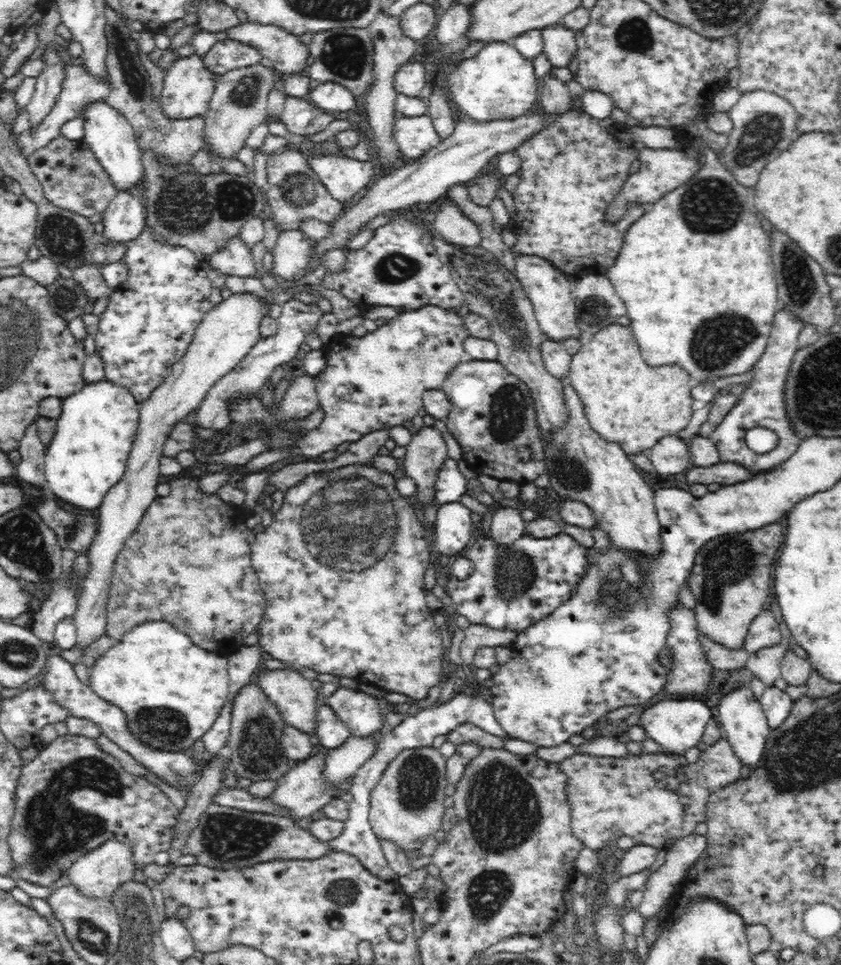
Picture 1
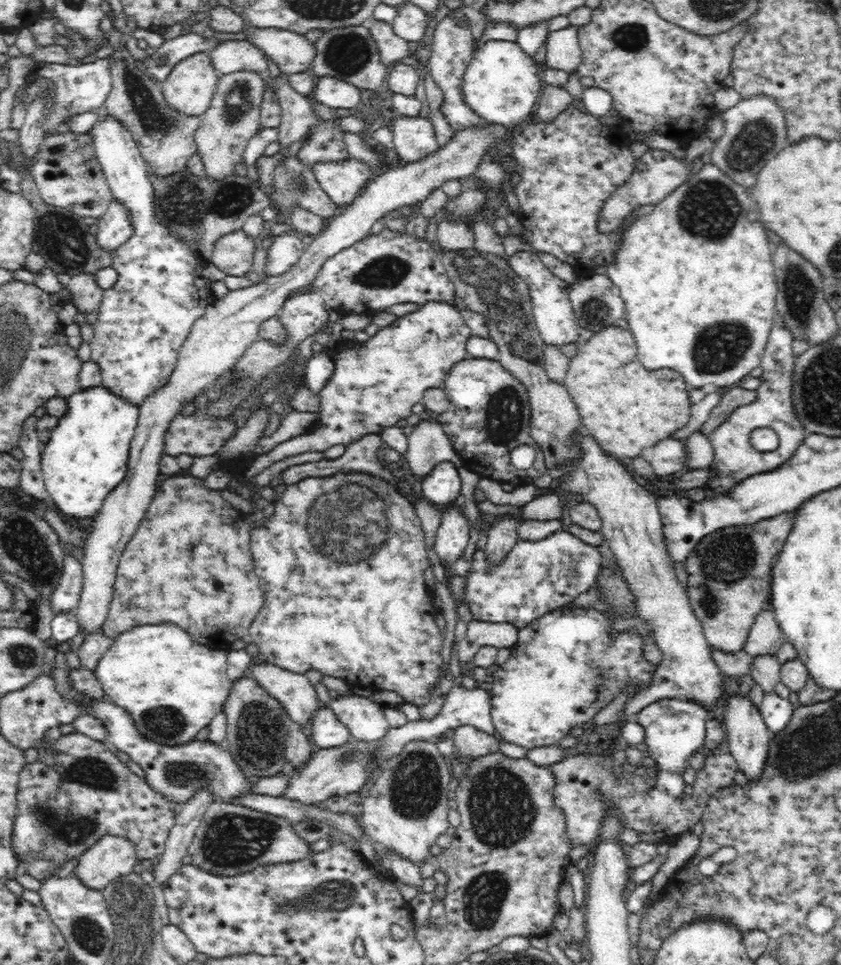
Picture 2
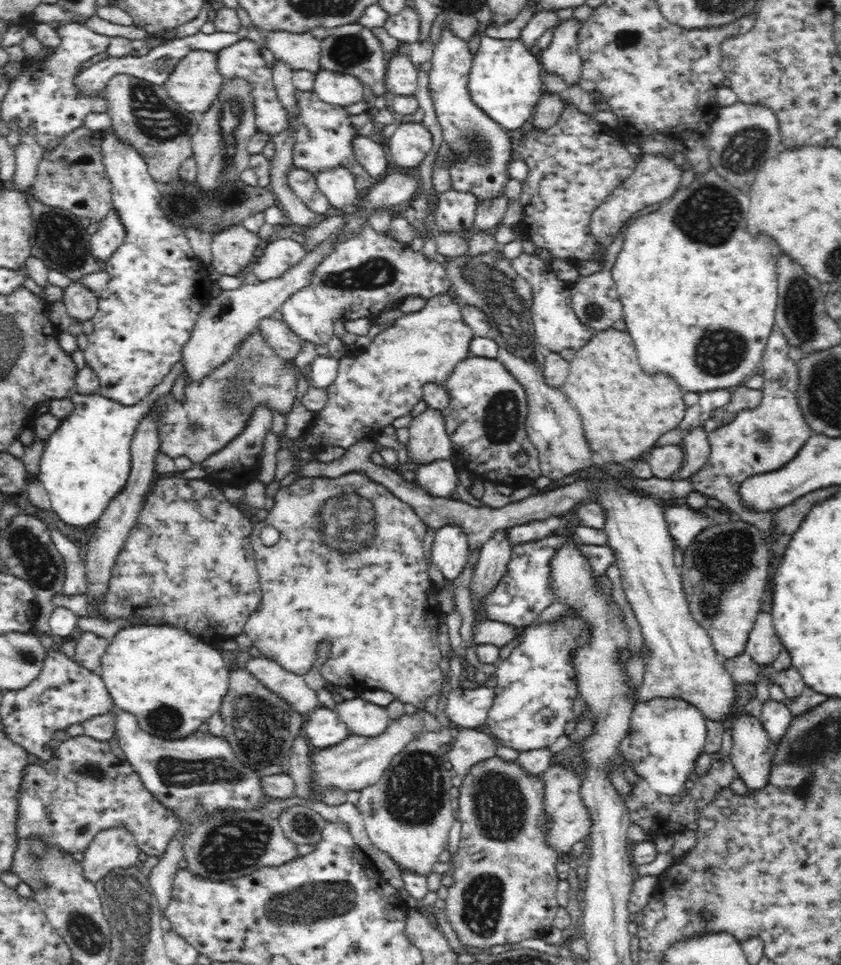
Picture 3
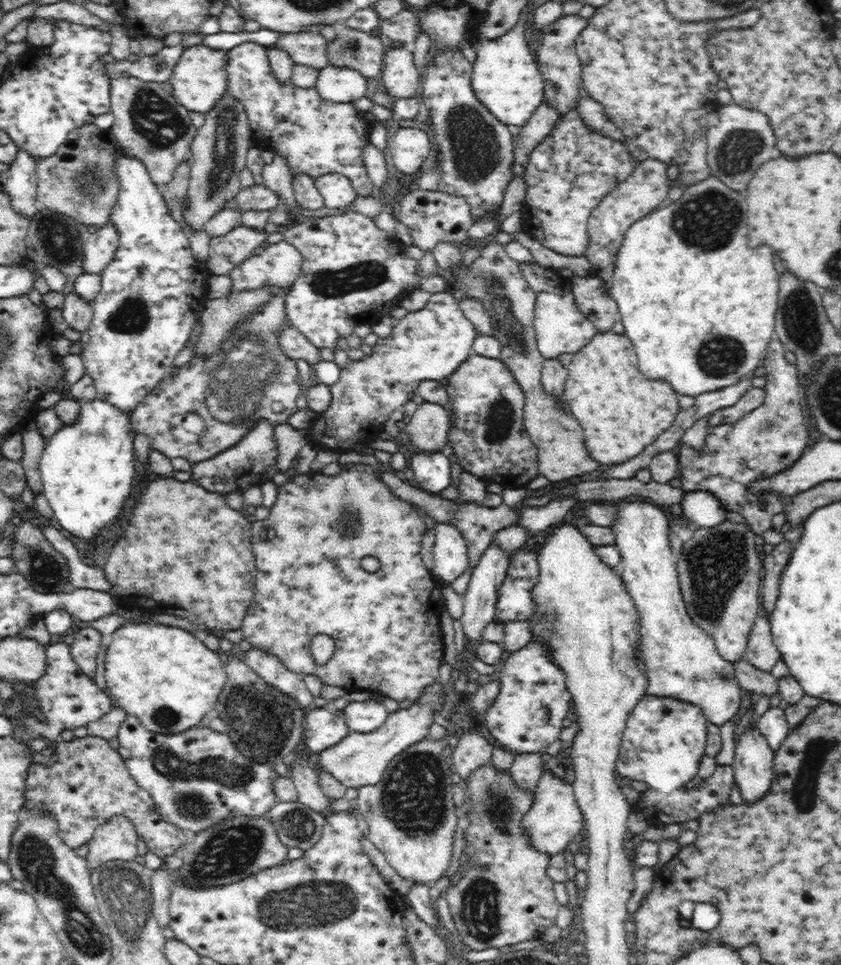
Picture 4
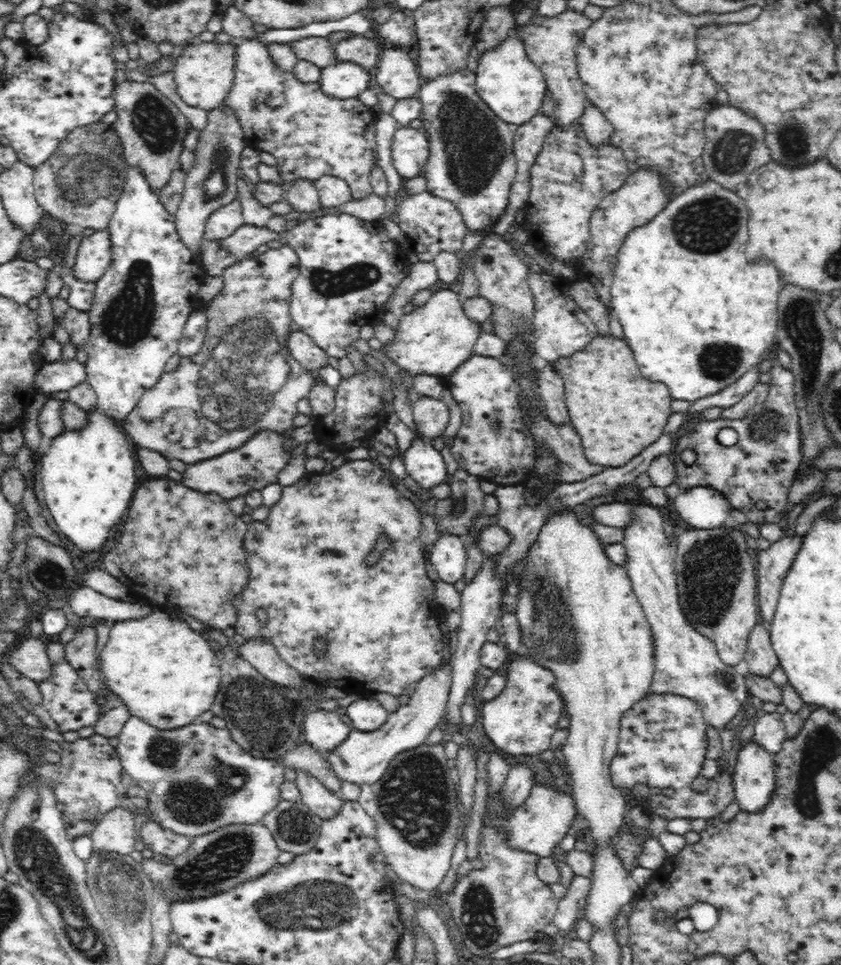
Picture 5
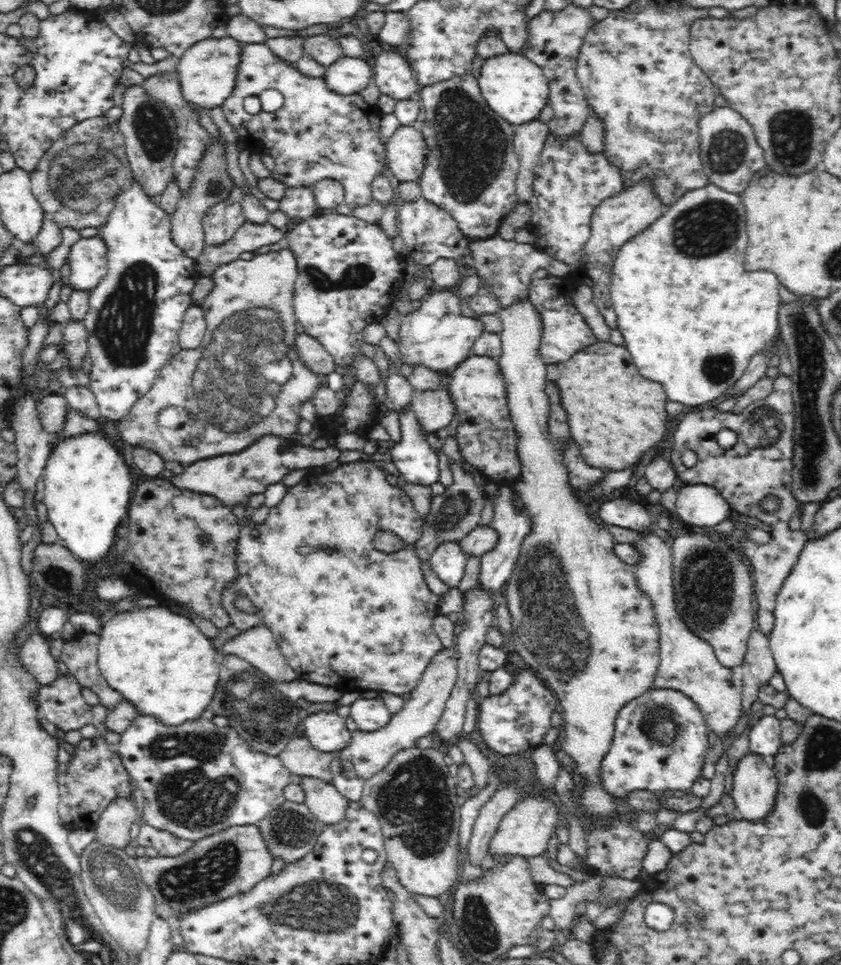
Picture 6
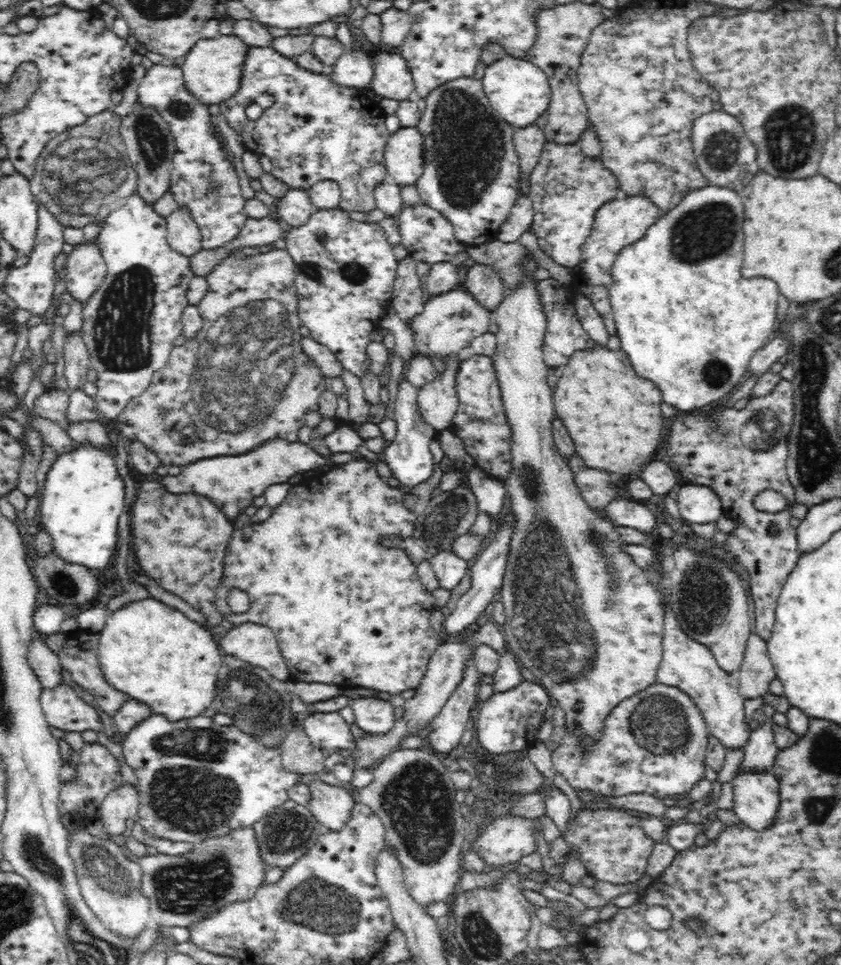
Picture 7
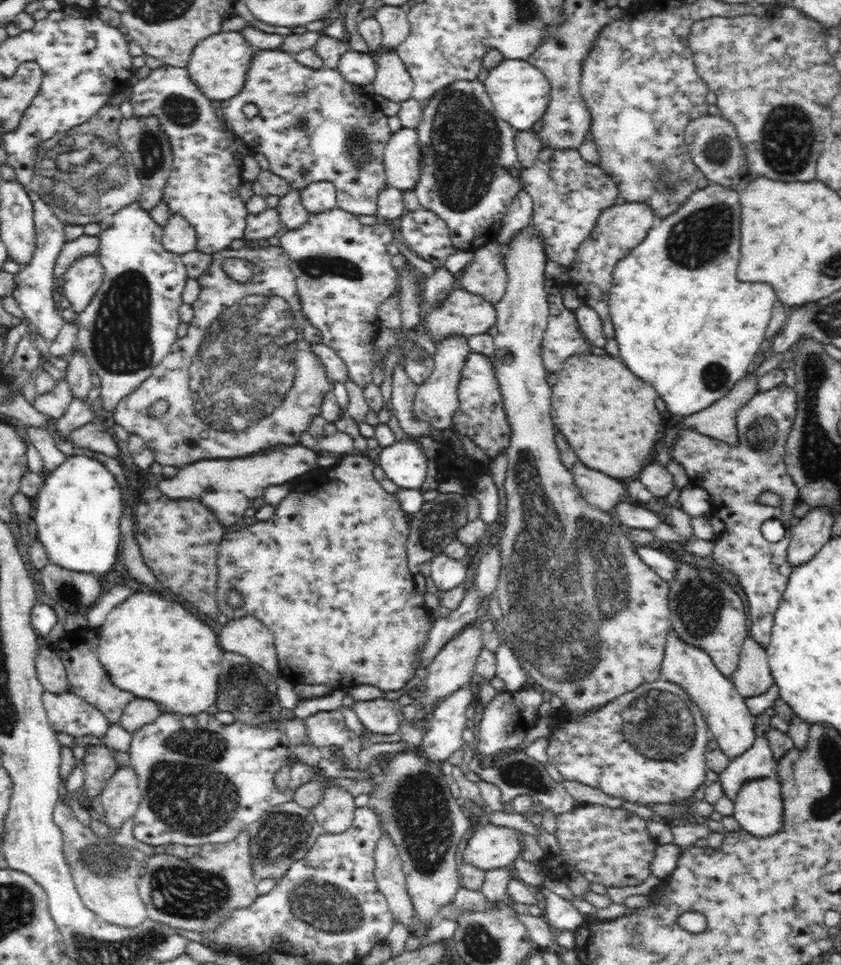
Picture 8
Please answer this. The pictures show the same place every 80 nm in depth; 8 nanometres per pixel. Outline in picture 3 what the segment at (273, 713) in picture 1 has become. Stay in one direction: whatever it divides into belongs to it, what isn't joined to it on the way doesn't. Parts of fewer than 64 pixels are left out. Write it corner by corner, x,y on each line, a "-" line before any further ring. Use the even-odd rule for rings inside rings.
236,667
229,671
229,687
219,708
225,724
224,736
242,763
256,769
285,766
294,738
303,734
304,716
296,713
288,701
264,686
247,669

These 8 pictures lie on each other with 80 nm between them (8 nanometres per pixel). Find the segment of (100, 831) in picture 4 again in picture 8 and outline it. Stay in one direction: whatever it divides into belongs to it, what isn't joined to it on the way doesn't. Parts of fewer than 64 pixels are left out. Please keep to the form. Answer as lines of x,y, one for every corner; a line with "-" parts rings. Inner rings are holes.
130,765
118,768
99,796
107,824
120,828
137,811
141,798
136,771

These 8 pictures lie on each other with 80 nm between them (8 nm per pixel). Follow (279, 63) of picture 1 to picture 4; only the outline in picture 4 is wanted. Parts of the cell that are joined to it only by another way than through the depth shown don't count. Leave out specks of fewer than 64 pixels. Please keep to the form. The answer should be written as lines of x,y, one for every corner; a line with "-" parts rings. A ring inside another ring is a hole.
304,31
283,34
272,47
288,52
296,66
306,65
316,70
322,70
329,65
326,44
326,38
319,33

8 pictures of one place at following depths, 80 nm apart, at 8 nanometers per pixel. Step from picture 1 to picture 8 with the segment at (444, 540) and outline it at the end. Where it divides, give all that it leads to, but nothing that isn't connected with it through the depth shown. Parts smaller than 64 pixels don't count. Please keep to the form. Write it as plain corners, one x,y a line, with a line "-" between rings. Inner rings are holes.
445,554
431,559
431,578
436,589
444,594
466,580
467,561
454,560

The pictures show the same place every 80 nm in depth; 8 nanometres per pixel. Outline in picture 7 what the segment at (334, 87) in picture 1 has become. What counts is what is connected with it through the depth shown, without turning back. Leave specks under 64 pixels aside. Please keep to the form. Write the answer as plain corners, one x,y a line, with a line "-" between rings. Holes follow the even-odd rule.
361,48
348,50
339,56
330,75
336,83
344,87
365,90
373,81
373,64

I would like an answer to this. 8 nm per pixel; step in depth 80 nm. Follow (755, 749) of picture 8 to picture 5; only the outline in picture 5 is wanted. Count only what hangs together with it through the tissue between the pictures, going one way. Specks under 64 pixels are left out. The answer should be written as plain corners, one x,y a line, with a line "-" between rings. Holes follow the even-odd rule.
763,712
757,717
754,724
754,740
761,744
766,752
776,754
786,739
786,729
782,715
776,712

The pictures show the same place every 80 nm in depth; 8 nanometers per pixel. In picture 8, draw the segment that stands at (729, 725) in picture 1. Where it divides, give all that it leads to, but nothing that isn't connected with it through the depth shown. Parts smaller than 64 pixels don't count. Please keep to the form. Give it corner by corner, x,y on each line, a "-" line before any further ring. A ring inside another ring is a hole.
773,777
744,782
733,804
733,816
752,836
772,836
782,828
781,784

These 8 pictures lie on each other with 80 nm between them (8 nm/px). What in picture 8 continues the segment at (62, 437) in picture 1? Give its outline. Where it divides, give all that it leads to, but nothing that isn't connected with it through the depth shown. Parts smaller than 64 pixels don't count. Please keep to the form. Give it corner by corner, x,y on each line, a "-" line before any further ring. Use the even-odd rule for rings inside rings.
67,456
54,470
45,475
45,483
33,498
32,520
37,527
37,539
40,541
49,562
66,570
85,572
86,574
106,574
114,568
120,558
120,486
116,478
98,462
86,456

